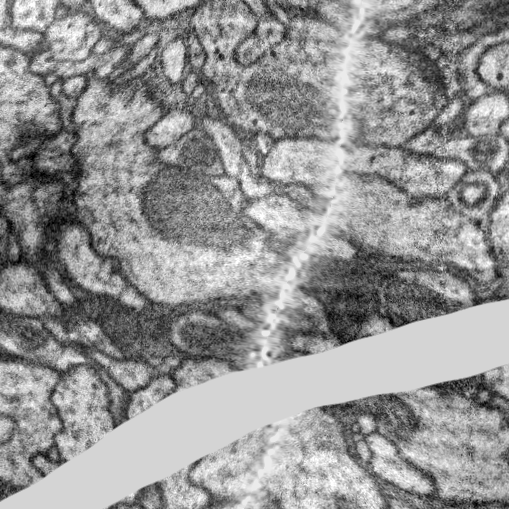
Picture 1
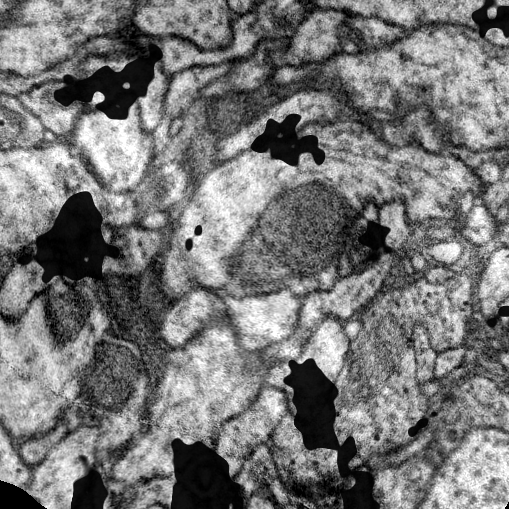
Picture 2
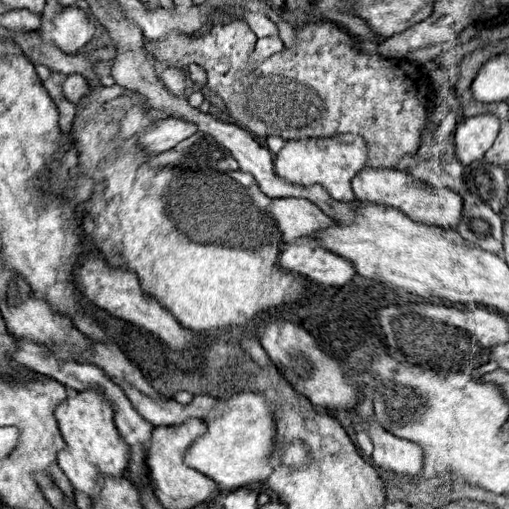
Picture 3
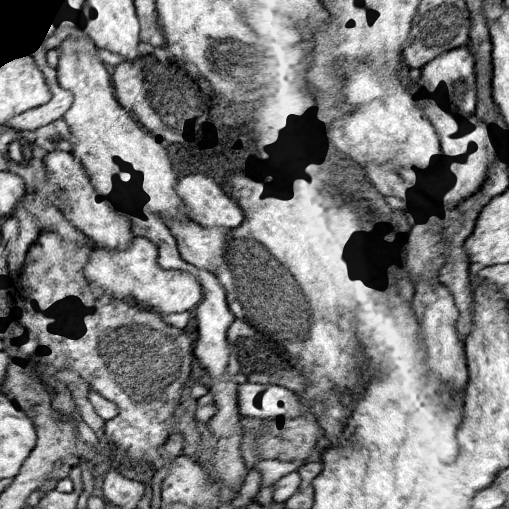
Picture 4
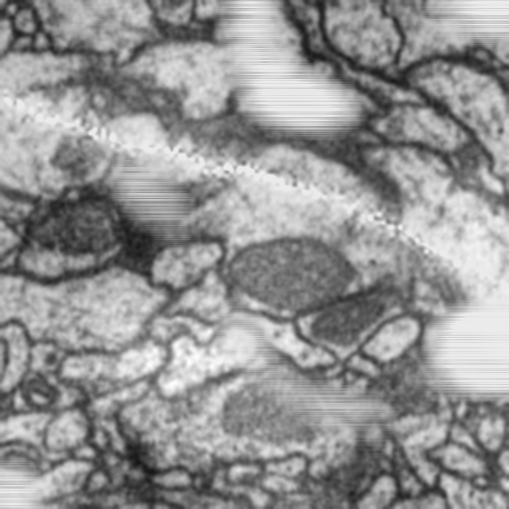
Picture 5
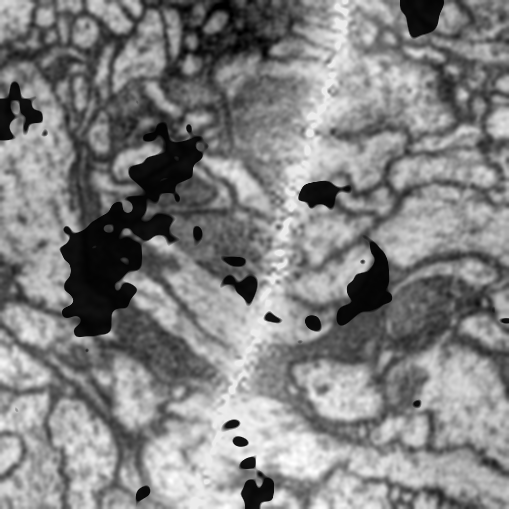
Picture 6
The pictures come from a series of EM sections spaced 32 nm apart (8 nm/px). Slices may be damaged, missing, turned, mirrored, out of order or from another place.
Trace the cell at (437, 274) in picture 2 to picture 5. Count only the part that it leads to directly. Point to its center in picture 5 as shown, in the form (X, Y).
(374, 433)

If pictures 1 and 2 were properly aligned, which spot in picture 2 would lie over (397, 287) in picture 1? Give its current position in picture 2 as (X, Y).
(131, 367)

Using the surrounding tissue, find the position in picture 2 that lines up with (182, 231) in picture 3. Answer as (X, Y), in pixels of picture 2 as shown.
(286, 194)

